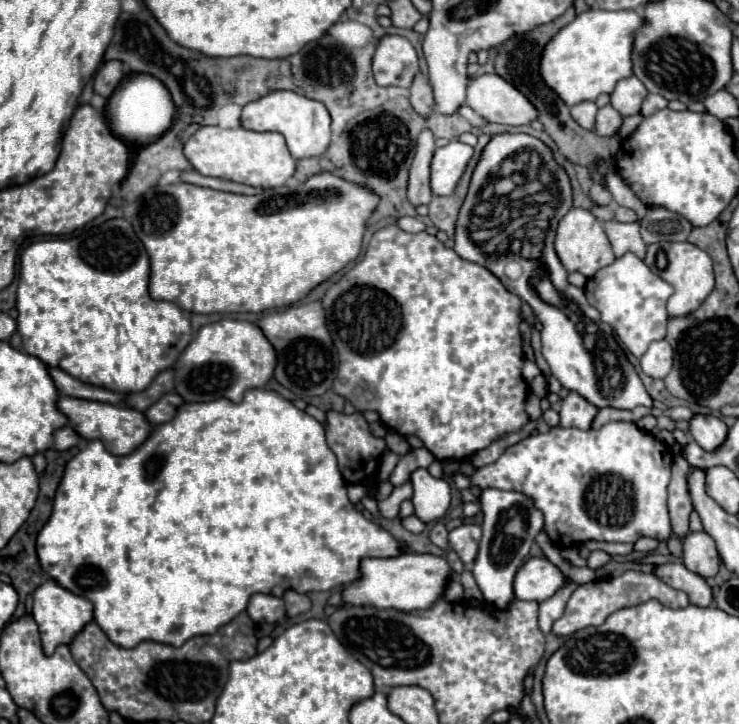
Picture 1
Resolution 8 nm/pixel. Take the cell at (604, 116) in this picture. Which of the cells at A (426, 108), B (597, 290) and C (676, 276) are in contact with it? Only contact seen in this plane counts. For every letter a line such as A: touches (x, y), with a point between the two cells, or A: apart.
A: apart
B: apart
C: apart

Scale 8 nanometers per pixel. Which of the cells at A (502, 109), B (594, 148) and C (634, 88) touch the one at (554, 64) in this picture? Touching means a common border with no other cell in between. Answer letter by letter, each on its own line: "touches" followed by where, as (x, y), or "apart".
A: apart
B: touches (541, 59)
C: touches (620, 80)

